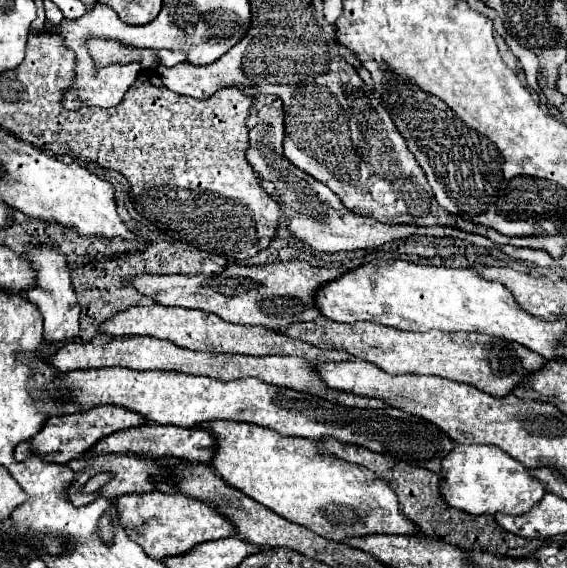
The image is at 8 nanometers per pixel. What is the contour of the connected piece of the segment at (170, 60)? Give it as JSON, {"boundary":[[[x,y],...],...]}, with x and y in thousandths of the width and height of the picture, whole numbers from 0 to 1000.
{"boundary":[[[277,90],[277,114],[291,114],[291,118],[305,118],[312,111],[323,111],[326,97],[319,90]]]}

